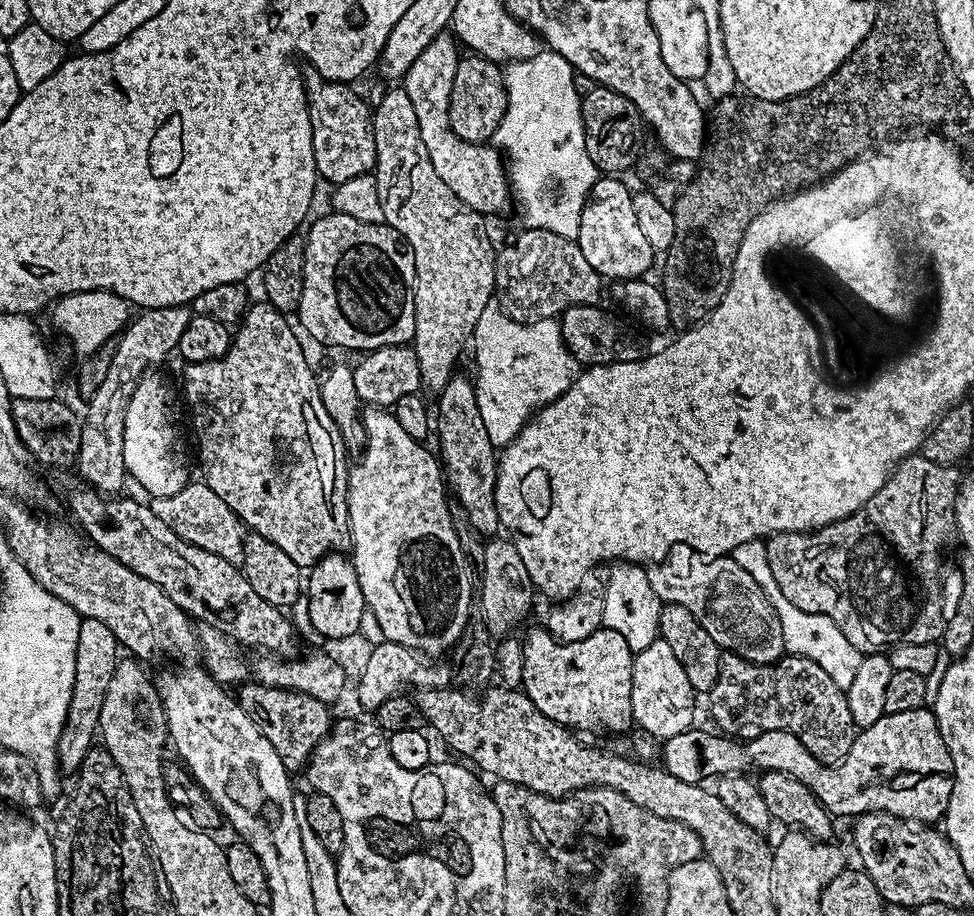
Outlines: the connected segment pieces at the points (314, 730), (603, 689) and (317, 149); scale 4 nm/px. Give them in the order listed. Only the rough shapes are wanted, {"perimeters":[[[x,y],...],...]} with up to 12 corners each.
{"perimeters":[[[239,685],[242,710],[289,774],[332,730],[329,705],[305,692]],[[523,637],[522,690],[569,730],[633,723],[626,638]],[[311,66],[308,96],[319,179],[335,186],[371,173],[370,104]]]}

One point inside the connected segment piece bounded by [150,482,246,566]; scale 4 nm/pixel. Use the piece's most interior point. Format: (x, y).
(196, 514)

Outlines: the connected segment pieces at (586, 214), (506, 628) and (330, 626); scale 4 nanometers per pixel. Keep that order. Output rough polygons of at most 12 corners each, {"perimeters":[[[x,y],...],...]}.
{"perimeters":[[[600,178],[575,241],[609,281],[643,277],[650,242],[633,189]],[[489,539],[478,612],[493,634],[531,610],[534,589],[512,541]],[[324,556],[306,580],[308,620],[344,640],[366,611],[351,559]]]}

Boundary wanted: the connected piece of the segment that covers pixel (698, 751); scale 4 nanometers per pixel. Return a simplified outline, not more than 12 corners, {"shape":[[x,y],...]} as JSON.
{"shape":[[931,707],[886,714],[824,764],[786,729],[663,741],[682,782],[781,772],[833,817],[943,821],[952,759]]}

